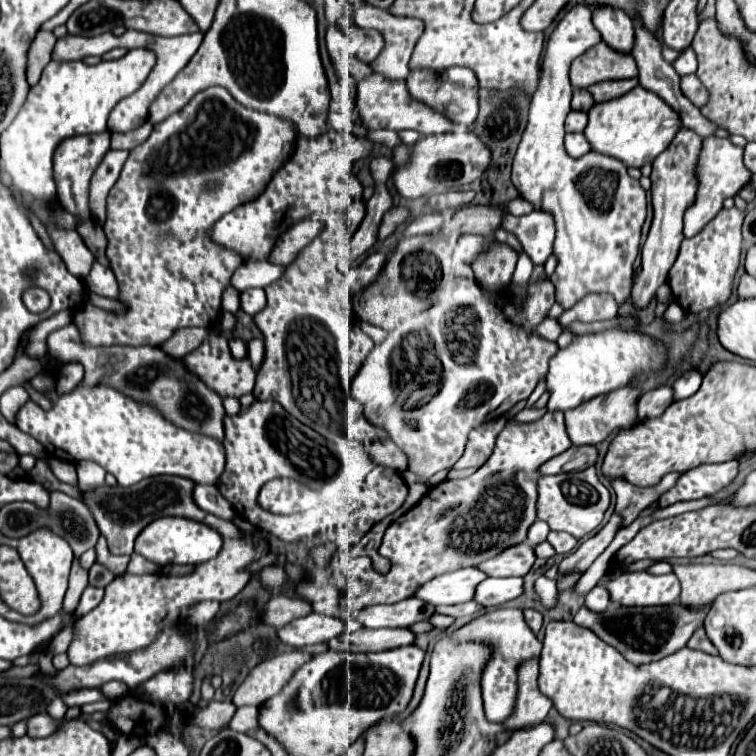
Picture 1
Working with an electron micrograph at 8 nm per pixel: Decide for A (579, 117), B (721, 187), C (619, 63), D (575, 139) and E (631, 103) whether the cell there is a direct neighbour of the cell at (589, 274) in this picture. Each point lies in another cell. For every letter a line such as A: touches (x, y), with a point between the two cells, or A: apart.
A: touches (564, 121)
B: apart
C: touches (576, 58)
D: touches (570, 154)
E: touches (610, 156)

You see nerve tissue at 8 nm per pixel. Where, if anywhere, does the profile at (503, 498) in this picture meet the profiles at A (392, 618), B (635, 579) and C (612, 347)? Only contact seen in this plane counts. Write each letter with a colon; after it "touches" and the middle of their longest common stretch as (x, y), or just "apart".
A: touches (382, 603)
B: apart
C: touches (555, 410)

